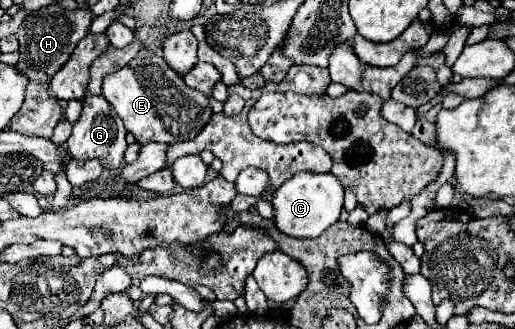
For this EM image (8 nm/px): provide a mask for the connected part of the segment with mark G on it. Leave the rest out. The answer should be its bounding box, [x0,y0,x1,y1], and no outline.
[67,92,127,168]

